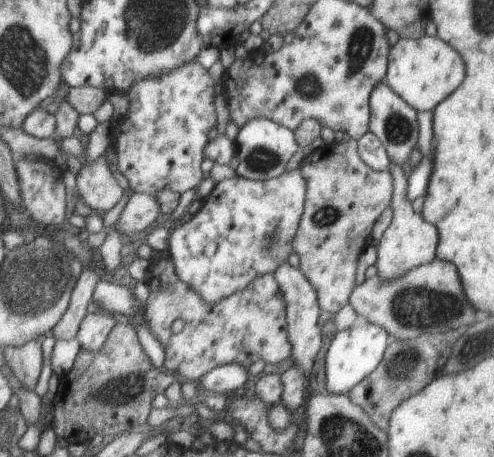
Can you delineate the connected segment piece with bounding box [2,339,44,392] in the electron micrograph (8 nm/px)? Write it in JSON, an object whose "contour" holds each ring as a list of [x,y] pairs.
{"contour":[[[30,340],[28,344],[14,348],[14,346],[8,346],[3,349],[3,356],[8,363],[14,376],[24,384],[24,386],[30,390],[36,387],[38,377],[40,376],[40,370],[42,370],[42,357],[41,343],[38,340]]]}

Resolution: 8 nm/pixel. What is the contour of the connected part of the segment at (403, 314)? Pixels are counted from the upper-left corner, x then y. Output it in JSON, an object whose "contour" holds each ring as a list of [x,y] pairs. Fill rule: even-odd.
{"contour":[[[438,258],[425,266],[412,268],[396,280],[382,280],[382,274],[368,278],[360,286],[354,286],[348,304],[352,305],[360,321],[380,326],[390,334],[394,334],[394,322],[398,322],[412,337],[424,331],[436,334],[454,329],[464,330],[473,322],[476,314],[476,308],[464,294],[456,266]]]}

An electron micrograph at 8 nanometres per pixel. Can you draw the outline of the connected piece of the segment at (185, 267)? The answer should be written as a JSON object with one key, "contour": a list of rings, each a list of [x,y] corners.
{"contour":[[[299,168],[268,181],[252,181],[239,175],[225,179],[216,184],[203,205],[196,204],[192,212],[178,223],[178,227],[170,229],[169,247],[165,251],[173,259],[174,272],[184,284],[188,284],[190,290],[202,296],[204,304],[222,302],[230,294],[236,294],[236,290],[250,286],[258,276],[262,278],[264,274],[274,274],[278,266],[288,259],[307,192],[307,181]]]}

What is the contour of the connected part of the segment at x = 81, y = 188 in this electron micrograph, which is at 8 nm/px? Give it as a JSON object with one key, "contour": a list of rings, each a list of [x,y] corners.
{"contour":[[[106,152],[94,163],[82,161],[84,168],[77,179],[77,189],[84,202],[101,216],[121,200],[123,190],[106,163]]]}

